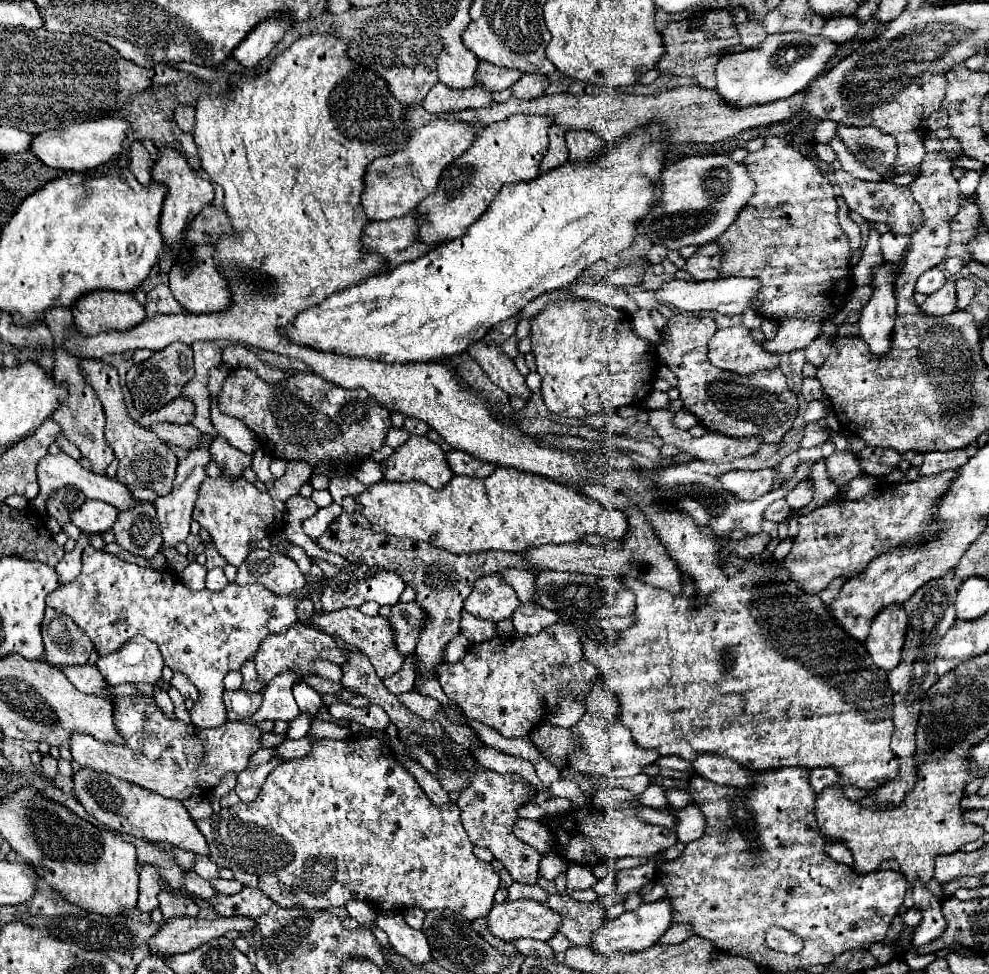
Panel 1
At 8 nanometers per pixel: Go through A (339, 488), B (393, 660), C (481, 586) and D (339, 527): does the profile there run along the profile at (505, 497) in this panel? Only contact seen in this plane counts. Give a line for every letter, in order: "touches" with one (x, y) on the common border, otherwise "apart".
A: touches (361, 492)
B: apart
C: apart
D: touches (424, 540)

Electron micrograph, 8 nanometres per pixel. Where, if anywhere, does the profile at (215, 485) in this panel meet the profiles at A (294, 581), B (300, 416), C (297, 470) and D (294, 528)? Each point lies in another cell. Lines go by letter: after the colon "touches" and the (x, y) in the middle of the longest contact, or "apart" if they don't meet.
A: touches (245, 557)
B: apart
C: touches (275, 498)
D: touches (282, 516)

